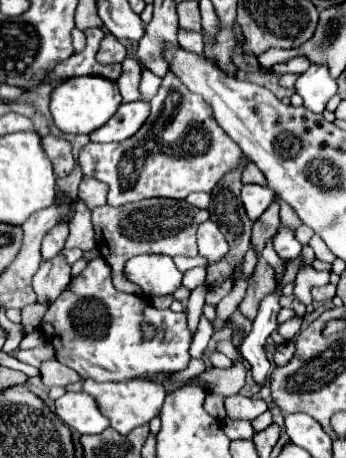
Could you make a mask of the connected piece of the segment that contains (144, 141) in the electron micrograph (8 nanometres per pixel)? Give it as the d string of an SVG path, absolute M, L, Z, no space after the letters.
M164 79L156 97L150 101L150 107L150 117L134 137L120 143L88 143L78 155L82 175L94 177L108 185L108 205L120 207L146 197L184 199L192 191L212 191L224 175L234 169L242 169L242 151L238 145L222 133L212 117L210 105L198 103L198 95L184 91L184 85L174 85L174 81Z

